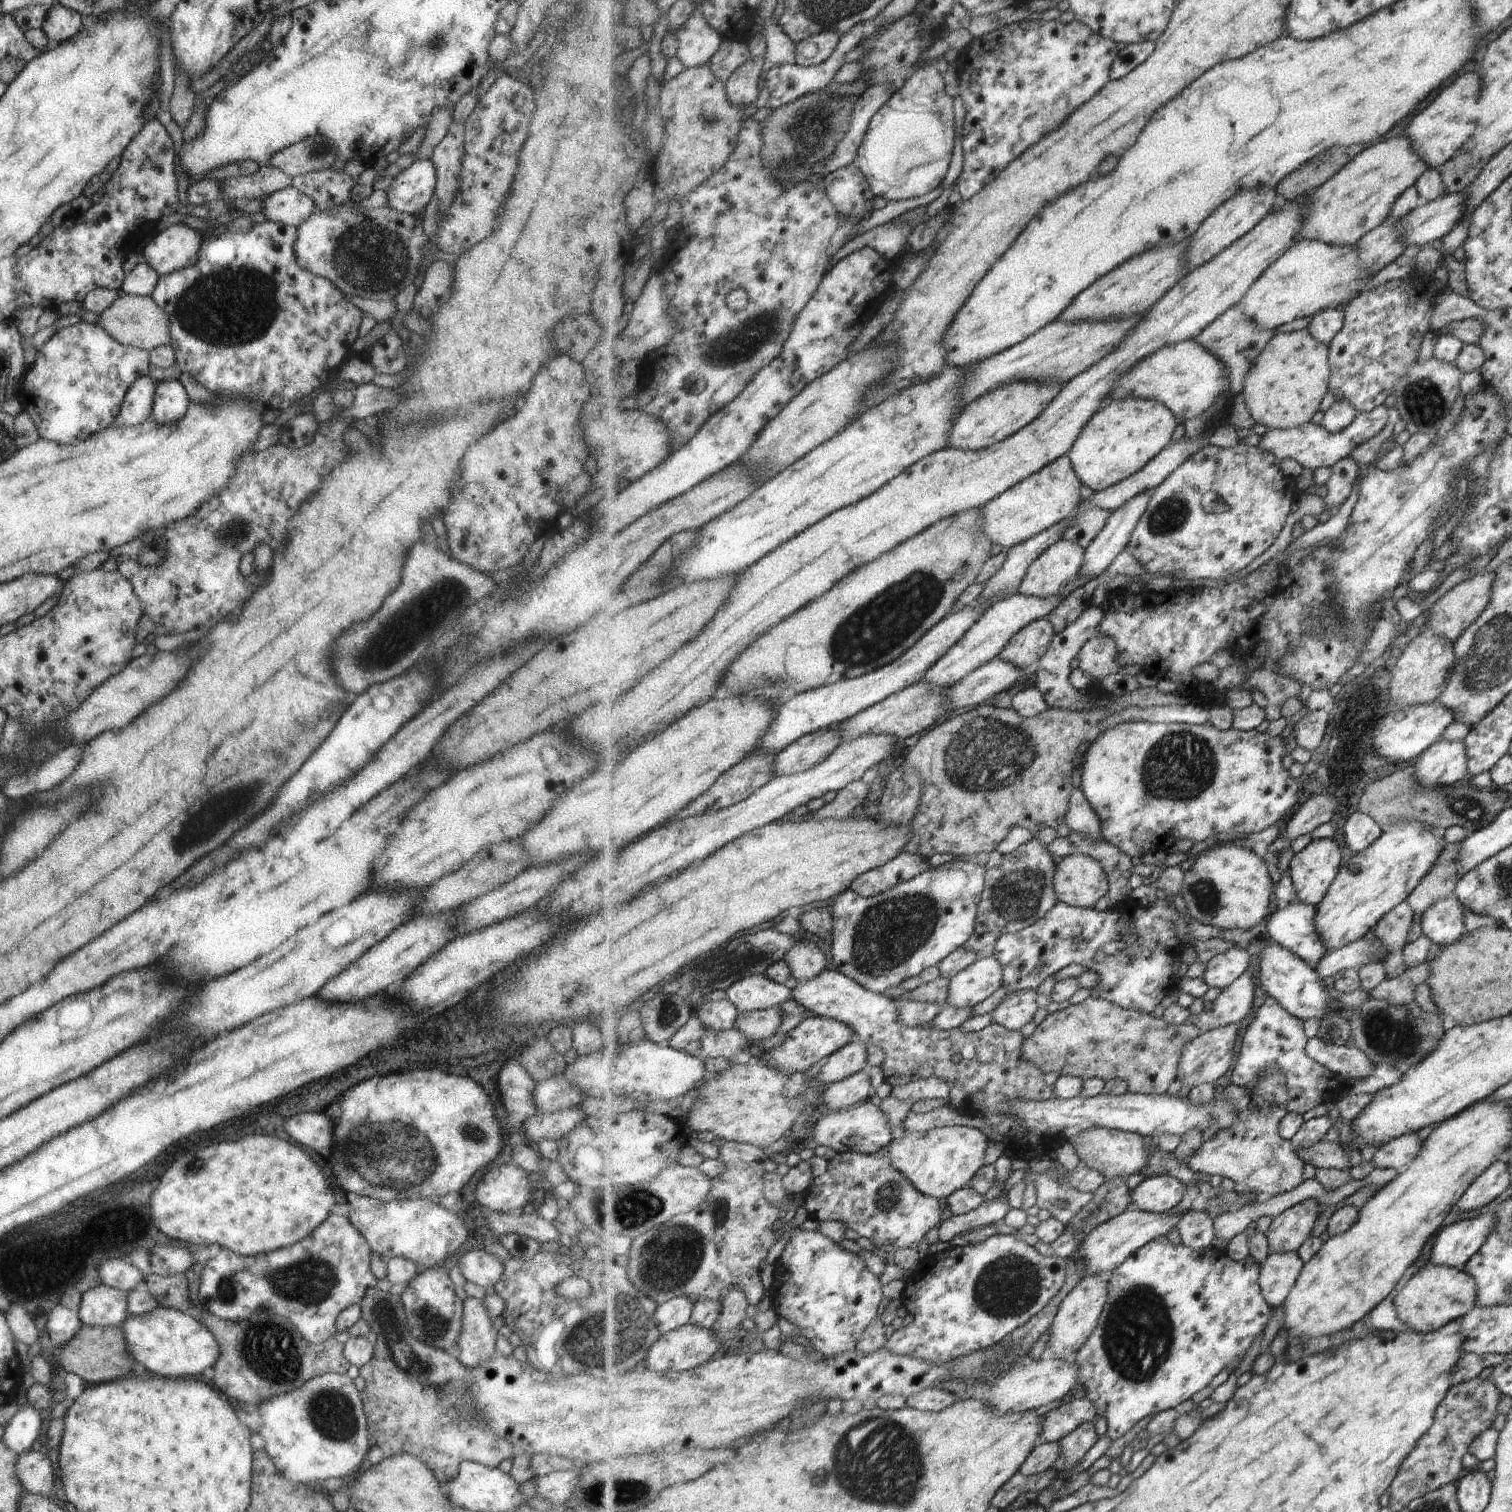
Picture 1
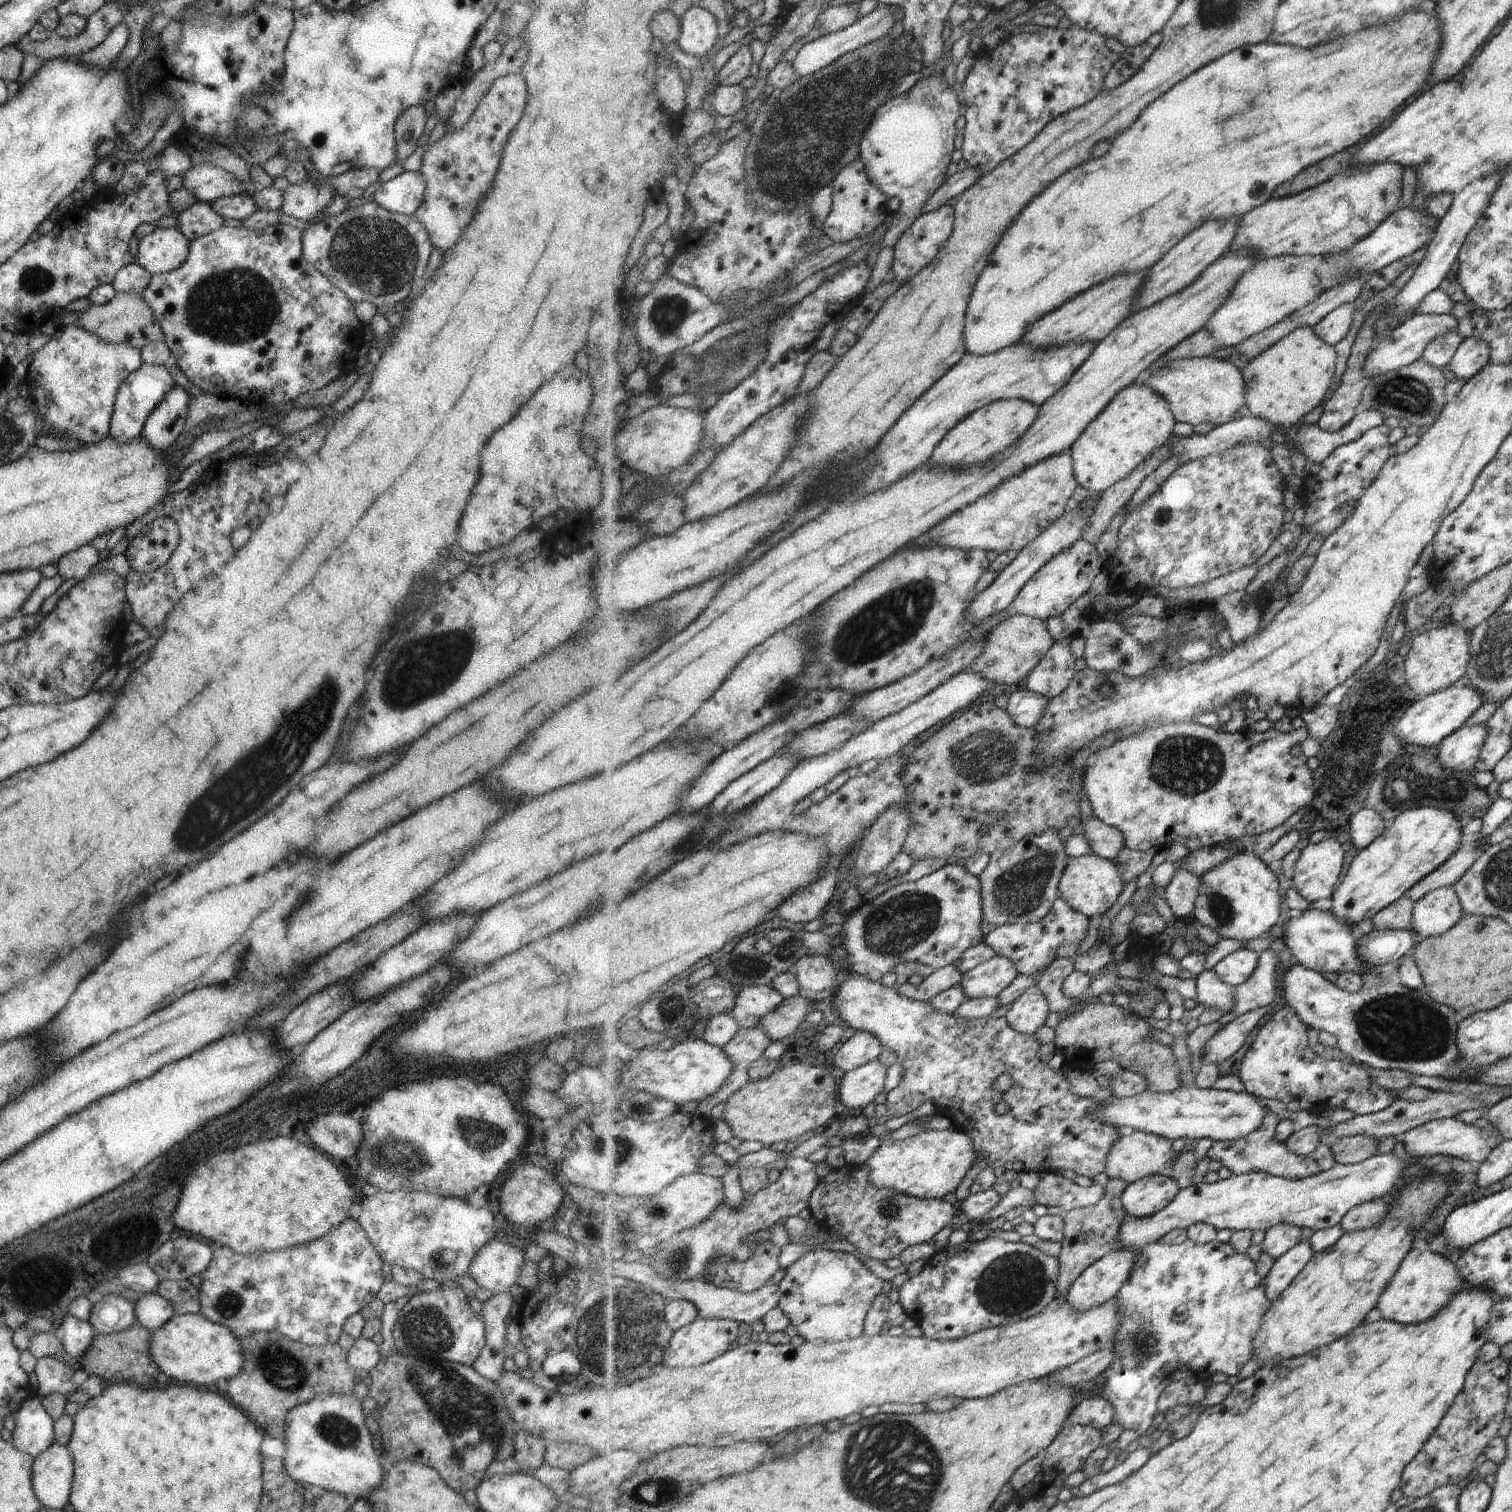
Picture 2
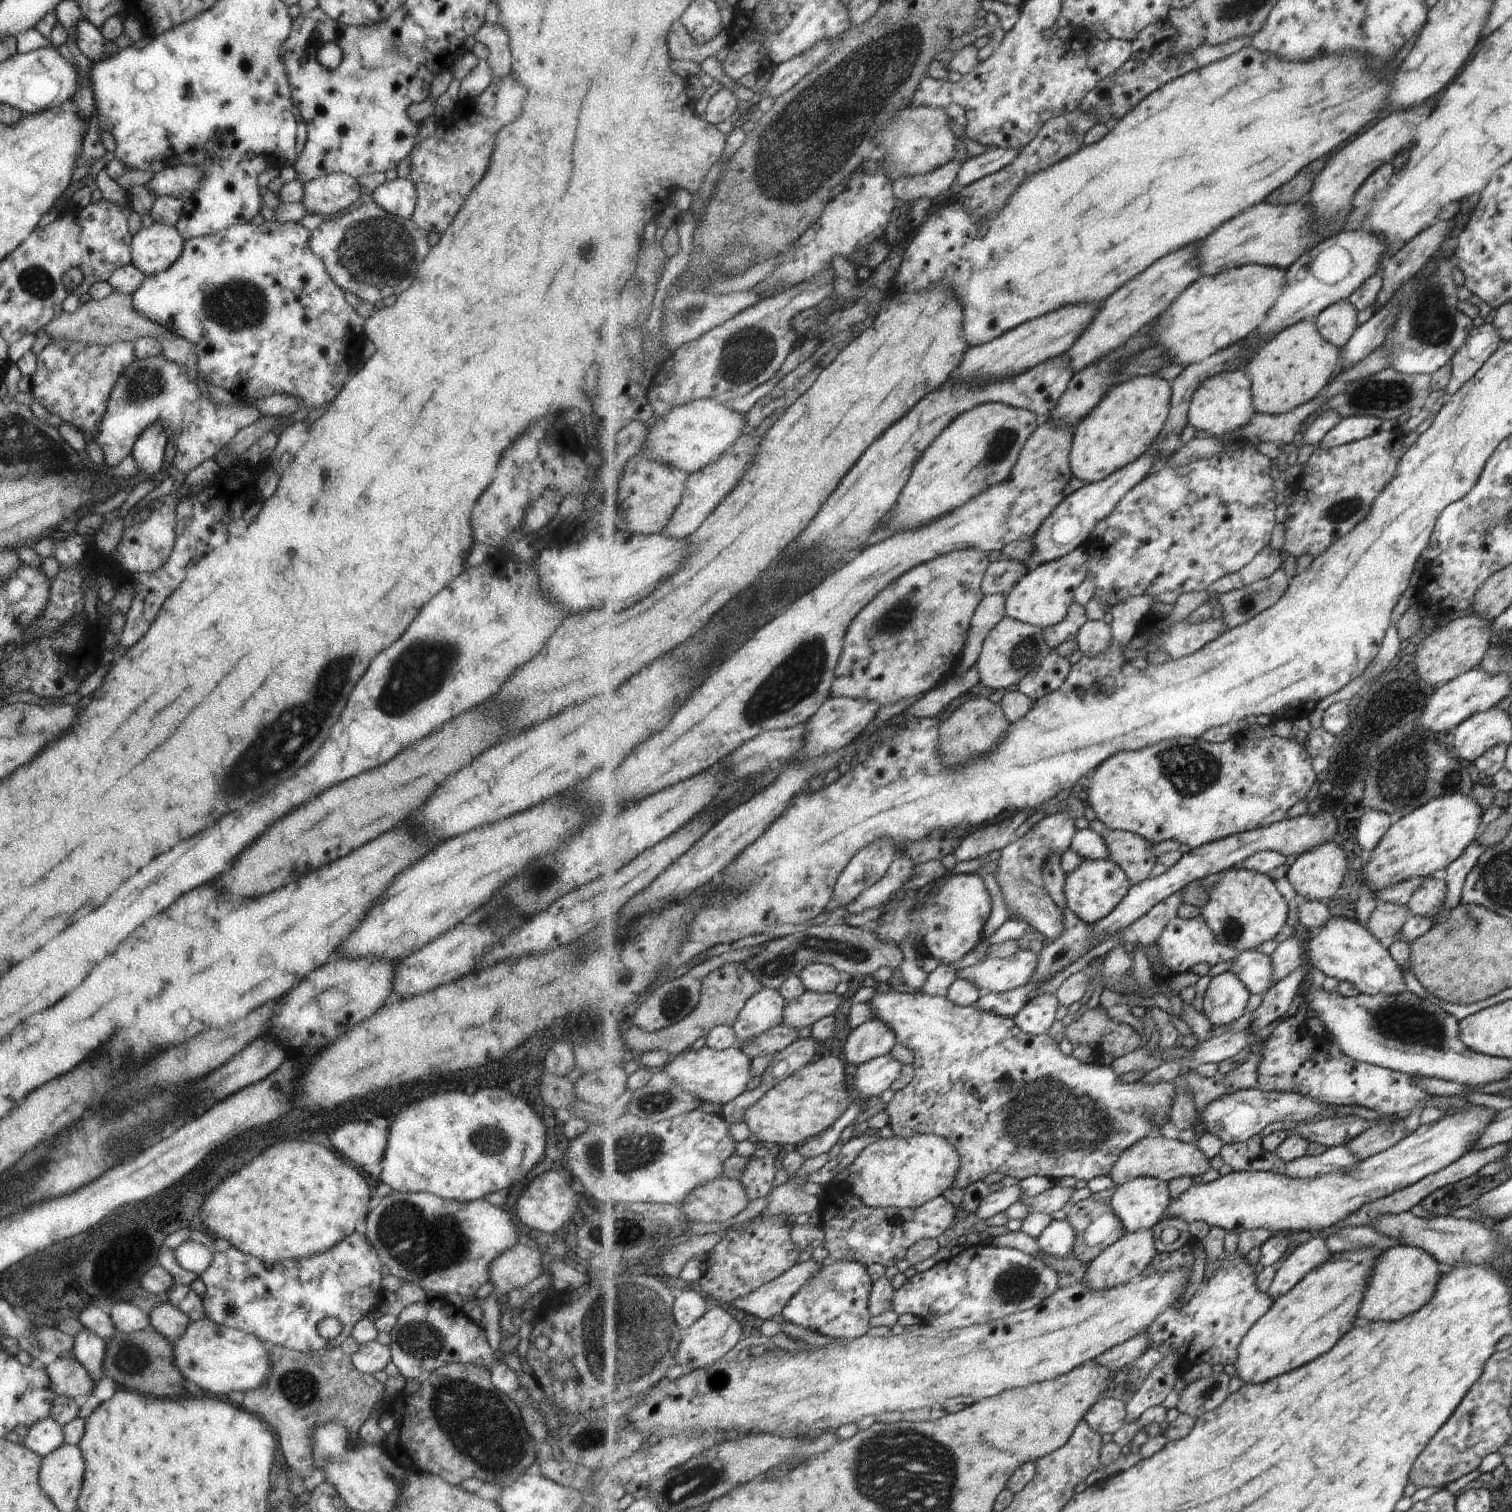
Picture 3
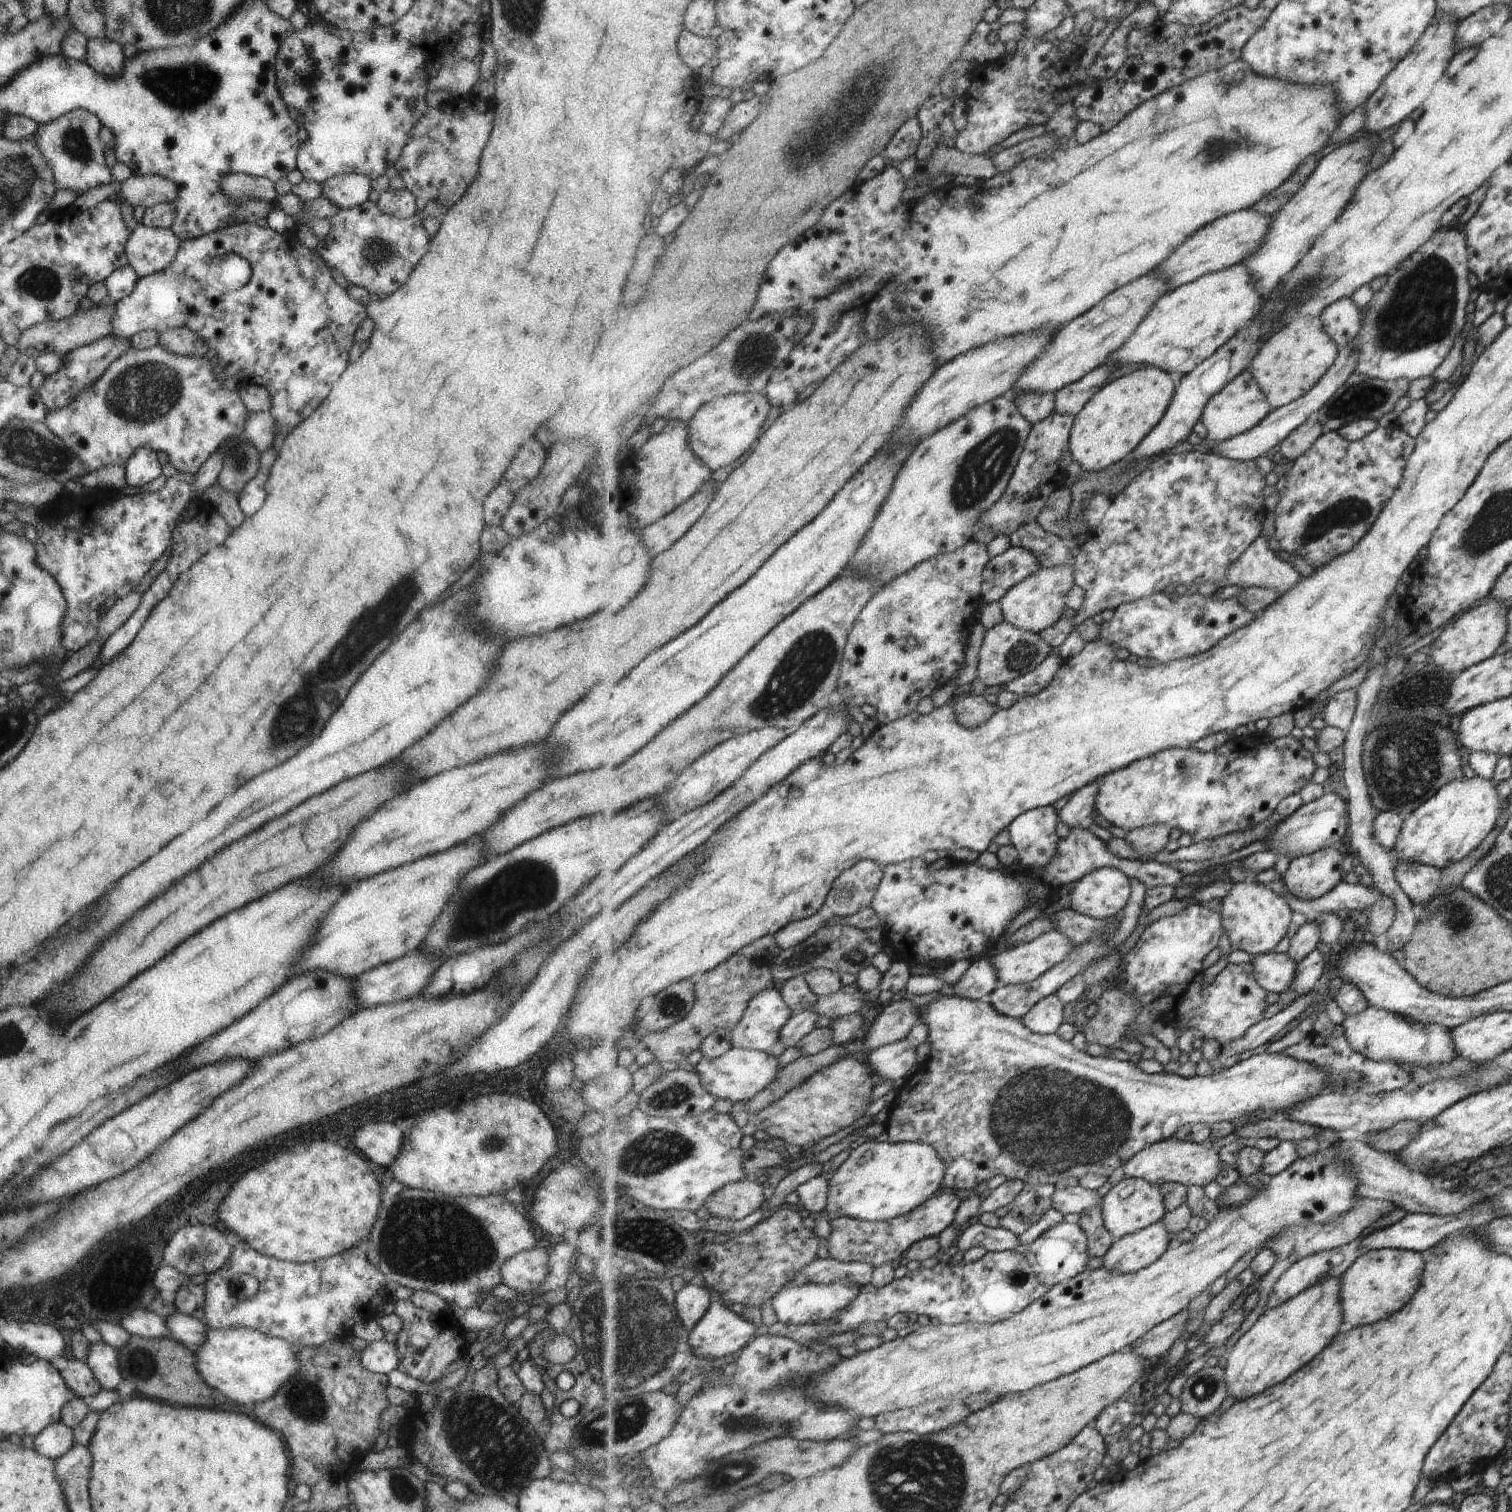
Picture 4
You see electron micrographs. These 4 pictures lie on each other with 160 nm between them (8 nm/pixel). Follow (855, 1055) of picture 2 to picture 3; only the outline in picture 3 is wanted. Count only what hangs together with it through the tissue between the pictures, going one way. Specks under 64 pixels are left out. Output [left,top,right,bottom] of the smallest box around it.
[842,1020,898,1070]

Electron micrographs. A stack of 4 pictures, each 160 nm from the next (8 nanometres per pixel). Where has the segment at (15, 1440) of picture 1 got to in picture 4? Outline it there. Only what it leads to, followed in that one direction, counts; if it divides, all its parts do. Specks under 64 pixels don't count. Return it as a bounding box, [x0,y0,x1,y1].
[32,1421,73,1459]

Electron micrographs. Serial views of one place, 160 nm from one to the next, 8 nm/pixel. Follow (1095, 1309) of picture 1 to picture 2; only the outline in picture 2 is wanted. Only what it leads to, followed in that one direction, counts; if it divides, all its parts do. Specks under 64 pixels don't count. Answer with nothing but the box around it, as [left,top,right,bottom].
[1065,1248,1137,1313]

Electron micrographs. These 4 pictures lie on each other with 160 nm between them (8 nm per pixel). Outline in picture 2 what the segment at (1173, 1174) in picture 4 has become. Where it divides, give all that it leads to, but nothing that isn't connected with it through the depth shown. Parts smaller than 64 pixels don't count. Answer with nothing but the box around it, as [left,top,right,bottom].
[1105,1131,1180,1185]

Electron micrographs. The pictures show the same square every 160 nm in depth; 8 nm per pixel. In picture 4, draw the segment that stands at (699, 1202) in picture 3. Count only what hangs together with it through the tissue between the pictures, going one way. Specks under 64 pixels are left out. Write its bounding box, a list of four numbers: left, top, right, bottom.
[703,1178,765,1220]

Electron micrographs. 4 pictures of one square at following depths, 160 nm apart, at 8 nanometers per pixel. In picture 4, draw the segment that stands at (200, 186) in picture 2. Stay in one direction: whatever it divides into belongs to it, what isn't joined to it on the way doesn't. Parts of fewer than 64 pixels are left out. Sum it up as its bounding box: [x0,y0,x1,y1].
[117,174,176,208]

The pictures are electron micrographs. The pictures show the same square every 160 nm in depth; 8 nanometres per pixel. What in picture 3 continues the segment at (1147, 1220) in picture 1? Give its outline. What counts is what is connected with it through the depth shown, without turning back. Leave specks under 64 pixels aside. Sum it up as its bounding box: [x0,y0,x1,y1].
[1161,1103,1495,1235]

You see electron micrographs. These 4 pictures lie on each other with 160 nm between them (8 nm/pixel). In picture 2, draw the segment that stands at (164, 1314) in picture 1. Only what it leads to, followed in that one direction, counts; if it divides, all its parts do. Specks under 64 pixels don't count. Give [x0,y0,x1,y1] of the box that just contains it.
[150,1314,242,1388]

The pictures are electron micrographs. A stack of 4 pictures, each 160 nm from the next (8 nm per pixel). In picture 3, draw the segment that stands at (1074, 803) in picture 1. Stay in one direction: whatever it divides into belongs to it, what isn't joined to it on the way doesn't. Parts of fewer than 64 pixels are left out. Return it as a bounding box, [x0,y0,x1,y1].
[1101,826,1158,884]

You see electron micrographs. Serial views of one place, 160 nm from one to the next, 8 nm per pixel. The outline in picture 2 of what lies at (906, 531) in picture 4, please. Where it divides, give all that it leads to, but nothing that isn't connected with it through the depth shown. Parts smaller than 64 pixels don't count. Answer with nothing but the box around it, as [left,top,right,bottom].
[930,399,1040,469]

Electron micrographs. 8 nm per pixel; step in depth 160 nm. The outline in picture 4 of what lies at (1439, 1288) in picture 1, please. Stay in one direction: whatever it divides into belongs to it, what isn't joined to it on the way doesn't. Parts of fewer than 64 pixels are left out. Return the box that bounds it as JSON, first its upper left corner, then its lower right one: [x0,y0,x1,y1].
[1342,1249,1424,1326]

